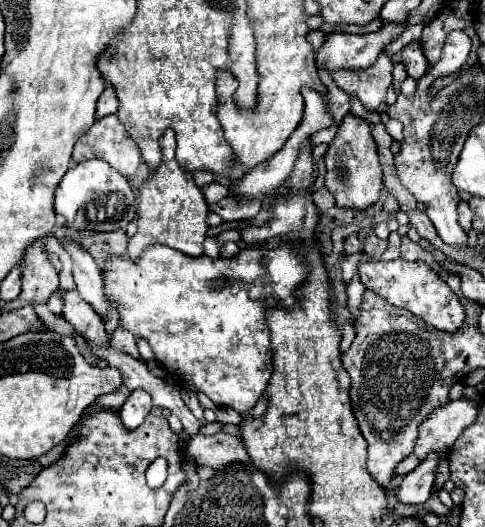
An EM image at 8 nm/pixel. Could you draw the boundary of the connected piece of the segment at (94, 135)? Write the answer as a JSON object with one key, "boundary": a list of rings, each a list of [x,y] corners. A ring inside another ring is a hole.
{"boundary":[[[117,115],[97,119],[93,127],[75,143],[73,161],[81,163],[87,159],[107,161],[127,179],[133,177],[141,165],[141,153]]]}

